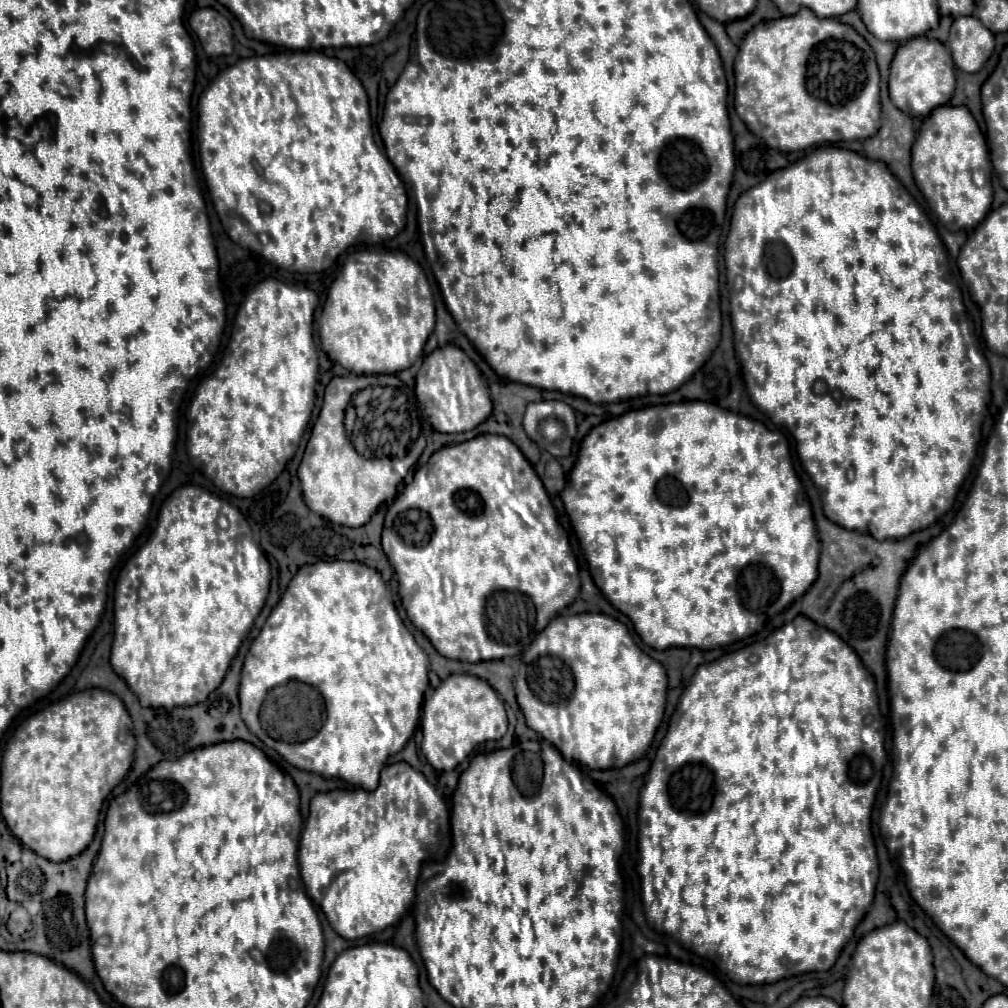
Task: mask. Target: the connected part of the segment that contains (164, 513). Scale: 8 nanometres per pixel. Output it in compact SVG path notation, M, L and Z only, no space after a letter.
M199 485L175 489L159 509L151 539L125 563L115 585L115 621L111 667L119 673L141 705L179 707L197 705L215 691L235 657L245 633L251 629L267 595L271 569L257 547L247 519Z

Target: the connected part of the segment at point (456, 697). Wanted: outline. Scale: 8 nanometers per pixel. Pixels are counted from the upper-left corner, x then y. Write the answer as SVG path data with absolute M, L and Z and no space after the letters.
M449 675L429 695L423 705L421 717L423 743L421 751L437 771L451 771L459 765L475 747L489 739L501 739L507 731L505 705L483 679L473 675Z

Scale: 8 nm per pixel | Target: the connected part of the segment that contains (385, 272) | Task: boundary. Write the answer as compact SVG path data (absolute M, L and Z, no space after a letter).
M387 250L387 253L379 253L379 251L353 251L349 253L341 273L335 277L335 281L331 283L331 299L327 295L327 301L323 305L323 313L319 319L319 339L321 339L321 349L329 355L331 361L339 361L345 369L363 375L363 373L397 373L401 369L407 369L415 363L415 359L421 355L423 345L427 341L427 337L433 333L435 329L435 305L433 305L433 295L427 283L427 277L423 273L423 269L419 267L417 261L413 261L409 255L395 250Z

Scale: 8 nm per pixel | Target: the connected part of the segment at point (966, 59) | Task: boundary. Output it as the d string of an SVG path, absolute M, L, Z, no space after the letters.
M973 15L957 17L951 25L947 47L961 71L975 73L993 53L993 33Z

